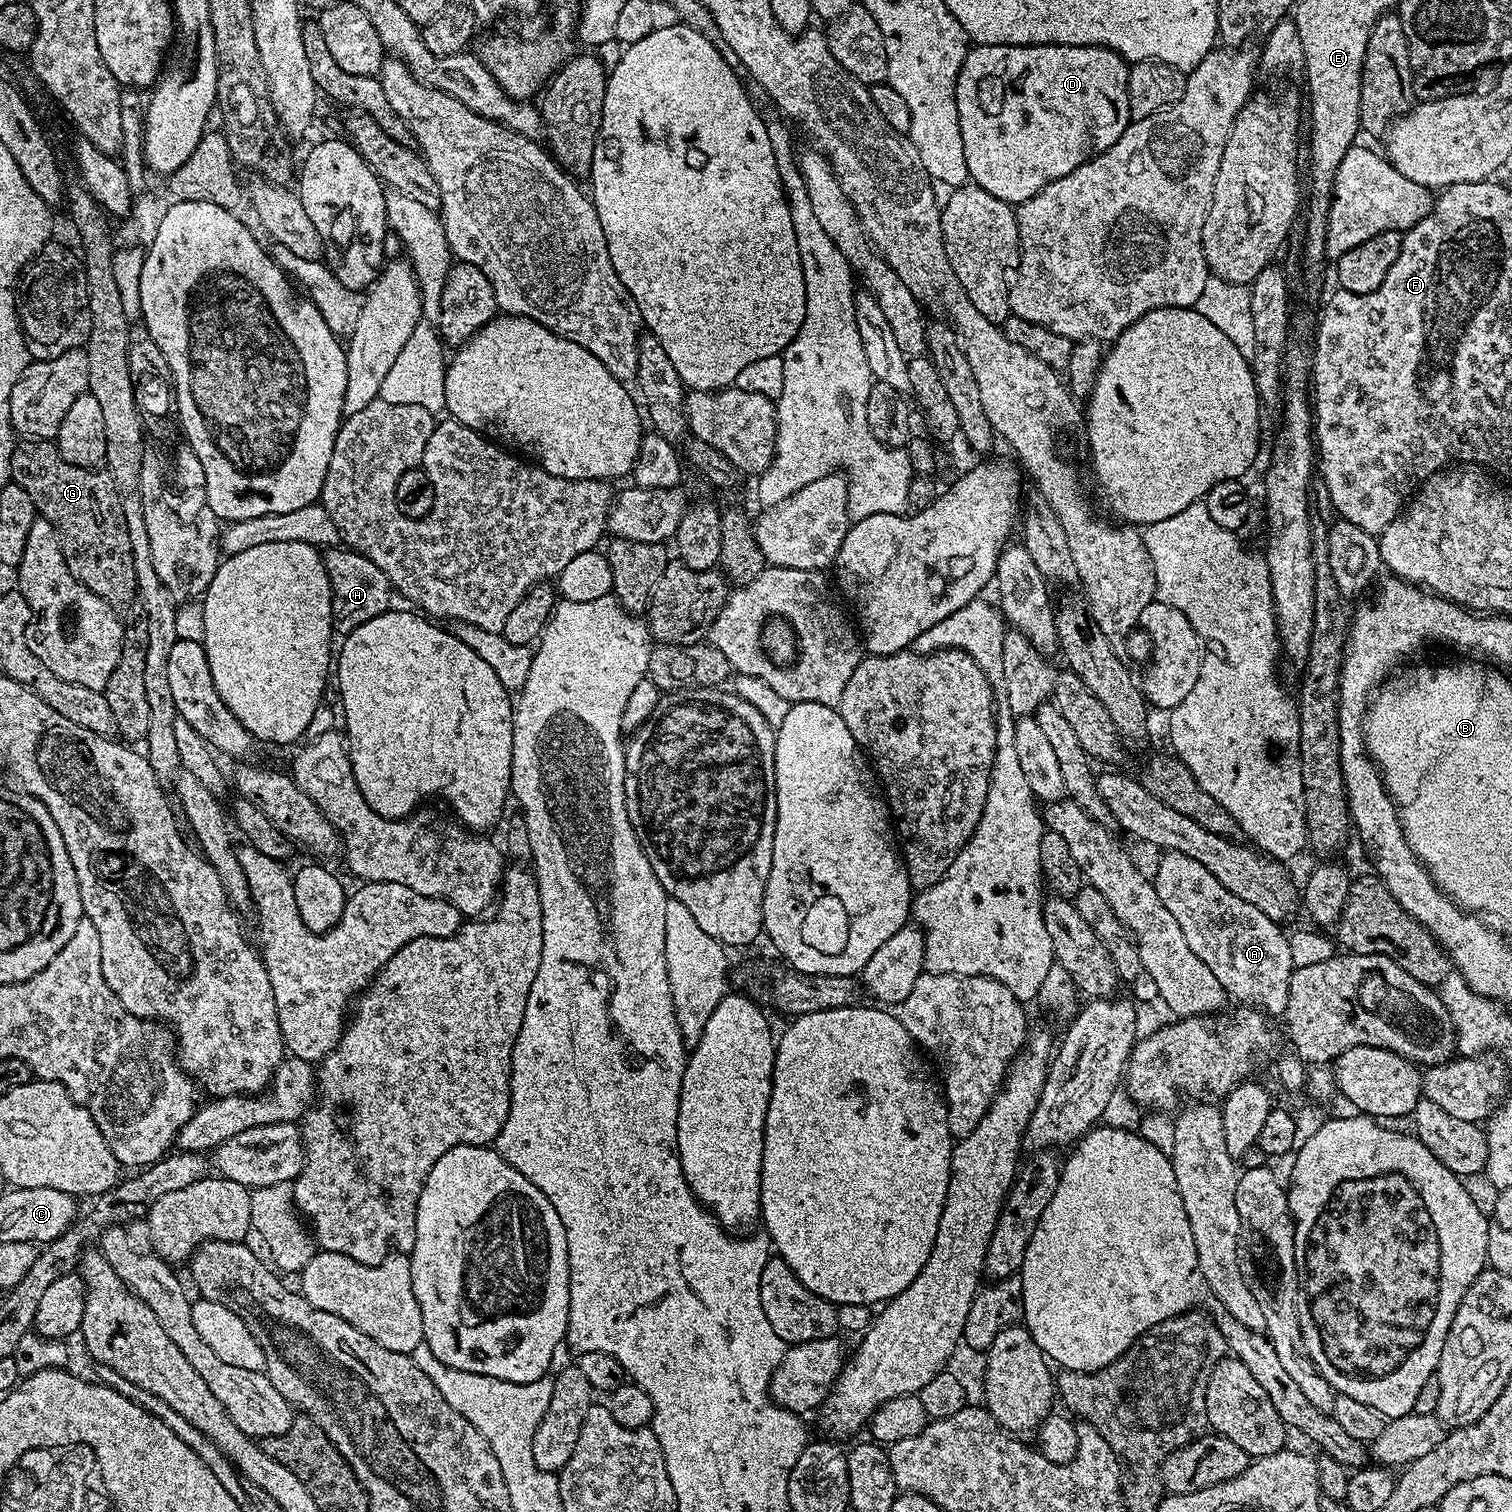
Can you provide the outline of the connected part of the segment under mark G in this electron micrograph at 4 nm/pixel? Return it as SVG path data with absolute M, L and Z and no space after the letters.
M24 438L17 443L10 458L12 471L11 483L22 486L26 494L30 494L30 502L34 502L37 513L49 520L60 536L60 545L66 558L66 566L70 566L70 574L86 586L102 602L106 602L117 614L137 603L136 571L134 570L134 554L130 550L130 534L126 530L126 518L122 514L120 492L114 486L114 478L106 470L74 466L62 458L62 454L51 440L33 440Z

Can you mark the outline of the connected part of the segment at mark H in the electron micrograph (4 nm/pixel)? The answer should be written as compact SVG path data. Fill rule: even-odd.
M332 546L323 553L326 574L332 587L332 619L337 633L347 634L358 630L362 622L378 618L378 614L388 612L394 589L386 574L368 557L347 546Z

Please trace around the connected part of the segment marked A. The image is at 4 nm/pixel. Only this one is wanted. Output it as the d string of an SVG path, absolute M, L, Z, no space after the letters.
M1165 851L1161 856L1163 857L1152 881L1163 906L1177 919L1190 950L1210 967L1231 999L1234 997L1240 1000L1239 1003L1260 1009L1270 1016L1271 1014L1276 1017L1283 1015L1288 1005L1289 978L1292 977L1294 966L1288 936L1282 934L1281 925L1263 914L1262 910L1253 903L1232 894L1210 870L1206 869L1206 866L1202 866L1194 858L1189 858L1178 851Z

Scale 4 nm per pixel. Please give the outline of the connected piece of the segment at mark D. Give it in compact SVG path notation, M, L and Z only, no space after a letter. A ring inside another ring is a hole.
M978 44L969 47L957 78L956 100L958 122L961 126L962 150L966 156L966 166L971 183L977 184L986 194L1002 198L1002 202L1018 205L1034 198L1046 185L1070 174L1078 166L1097 156L1099 152L1110 150L1126 130L1132 120L1130 114L1130 94L1128 93L1129 61L1114 50L1098 46L1066 46L1065 44Z

